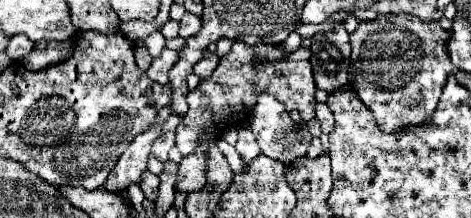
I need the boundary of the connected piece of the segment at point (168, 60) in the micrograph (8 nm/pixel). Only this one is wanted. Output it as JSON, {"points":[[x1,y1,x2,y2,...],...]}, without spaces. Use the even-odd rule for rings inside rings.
{"points":[[163,48,161,56,153,58,151,66,147,68,147,76,163,86,166,85,166,82,163,82,163,80,167,79,168,71,174,66,175,62,177,62,177,56,179,56,177,50]]}

